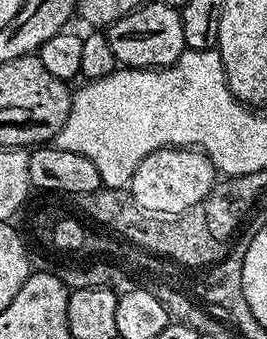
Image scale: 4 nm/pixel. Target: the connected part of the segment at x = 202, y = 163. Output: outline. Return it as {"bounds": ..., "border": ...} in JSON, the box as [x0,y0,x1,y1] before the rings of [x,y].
{"bounds":[128,148,215,214],"border":[[[161,148],[148,154],[148,158],[136,166],[128,191],[136,206],[144,210],[180,214],[189,208],[199,207],[215,183],[215,166],[204,153],[192,148]]]}

